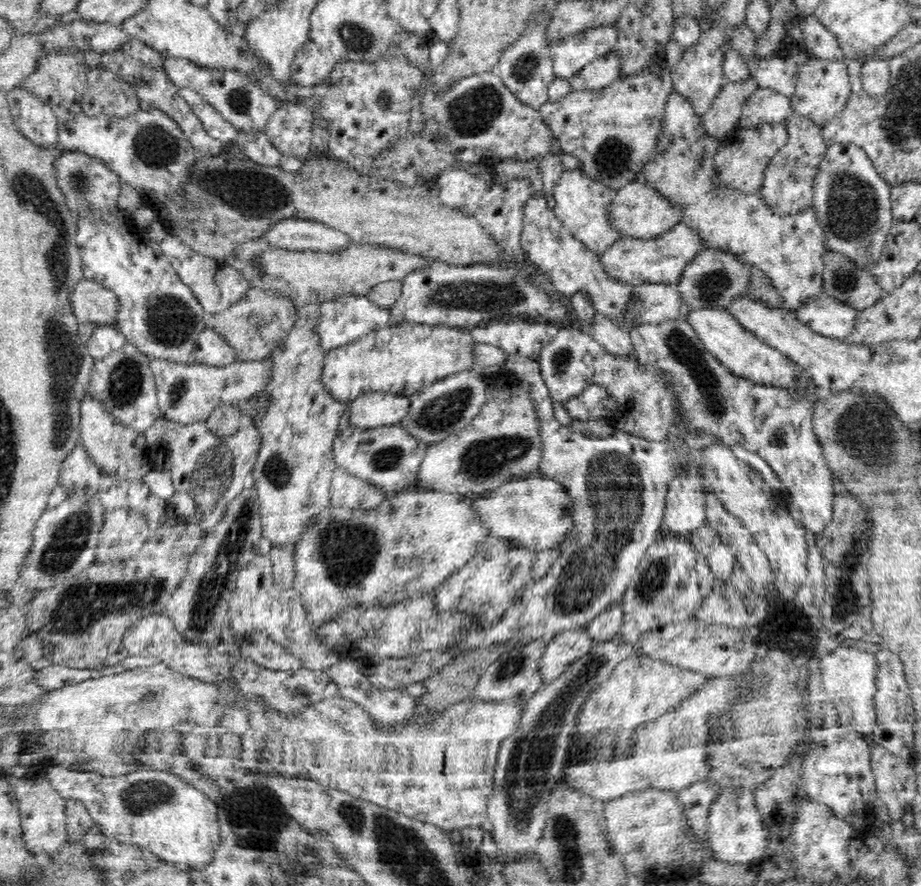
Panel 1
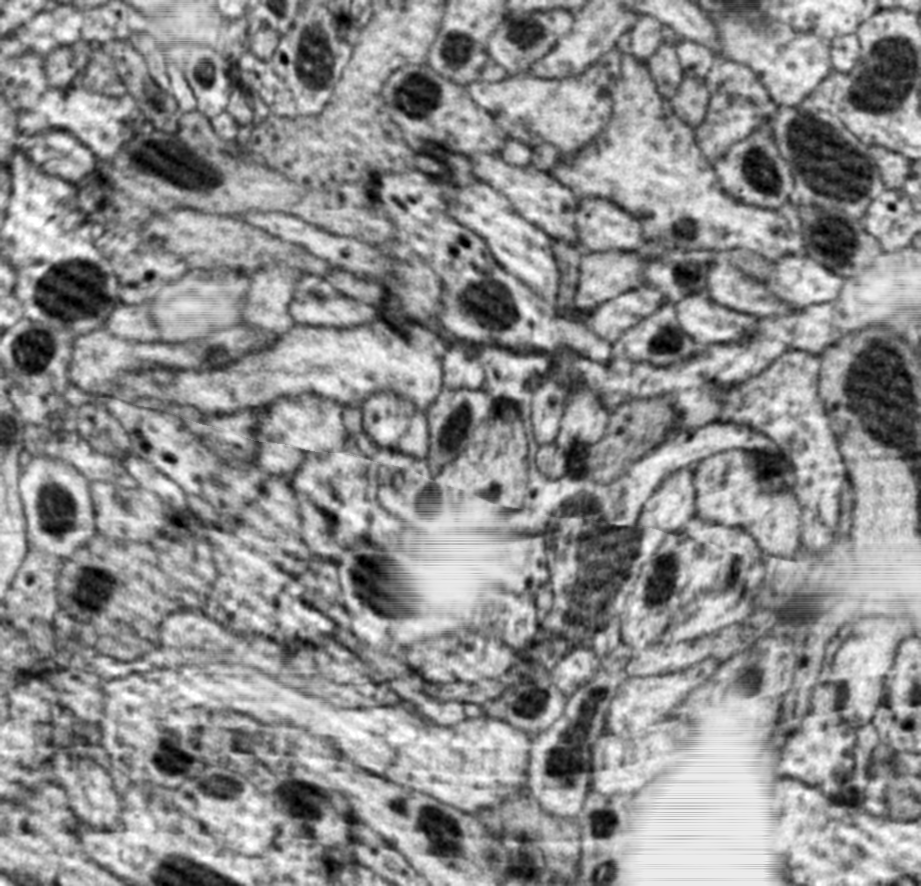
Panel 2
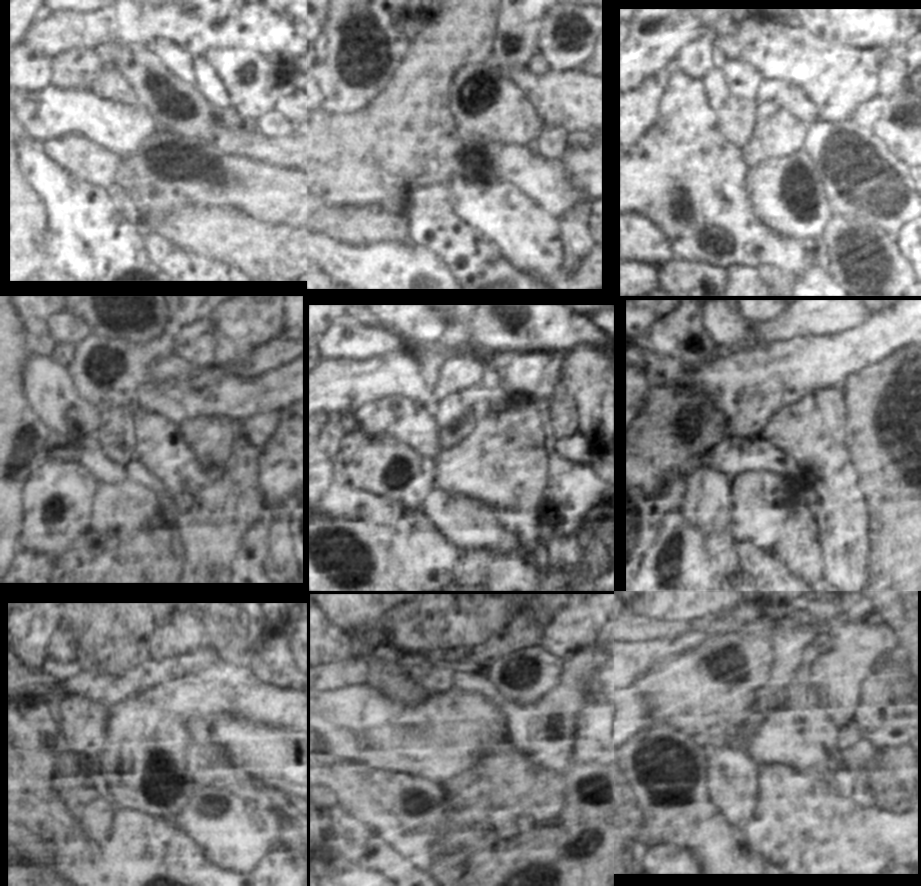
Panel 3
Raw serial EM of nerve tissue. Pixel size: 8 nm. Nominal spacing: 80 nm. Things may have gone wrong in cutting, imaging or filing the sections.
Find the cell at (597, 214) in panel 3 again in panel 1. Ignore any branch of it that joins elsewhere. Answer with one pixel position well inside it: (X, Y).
(637, 212)

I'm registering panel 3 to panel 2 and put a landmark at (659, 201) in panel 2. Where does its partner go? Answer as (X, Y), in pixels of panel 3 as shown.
(695, 212)

